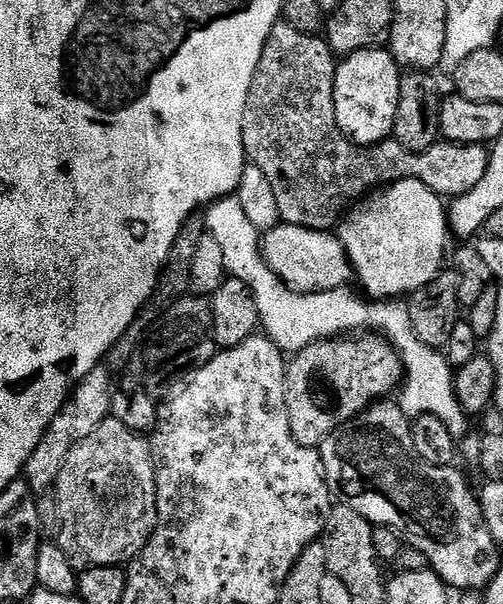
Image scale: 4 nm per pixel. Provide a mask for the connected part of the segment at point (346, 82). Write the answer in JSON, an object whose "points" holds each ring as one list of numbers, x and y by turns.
{"points":[[385,48,359,50,344,57,333,76,333,109,341,133,355,144,380,144,392,137,399,107,402,69]]}

